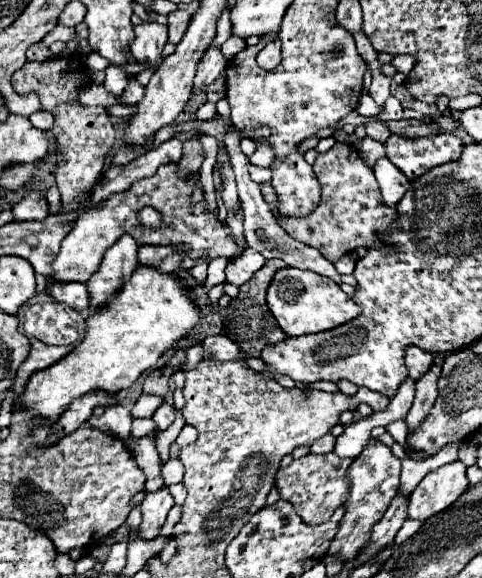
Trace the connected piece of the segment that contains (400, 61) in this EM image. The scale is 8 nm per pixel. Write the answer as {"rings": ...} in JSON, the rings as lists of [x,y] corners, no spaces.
{"rings":[[[396,55],[394,57],[394,61],[392,61],[392,65],[400,71],[400,73],[404,73],[404,75],[408,75],[410,71],[412,71],[412,67],[416,65],[416,57],[414,55]]]}

